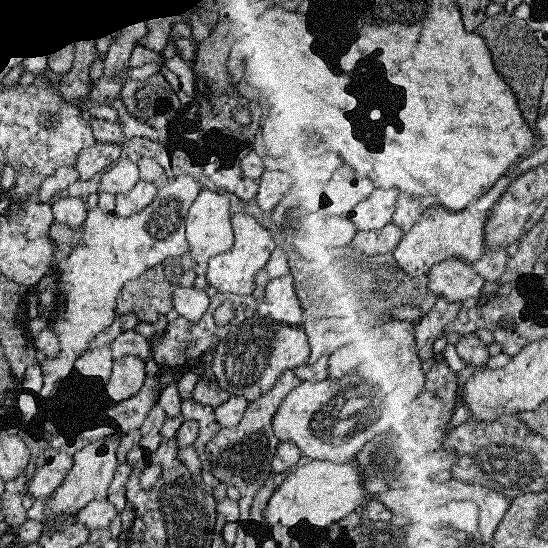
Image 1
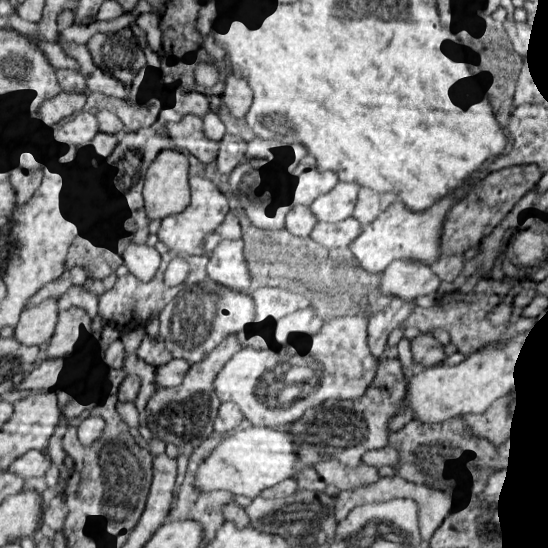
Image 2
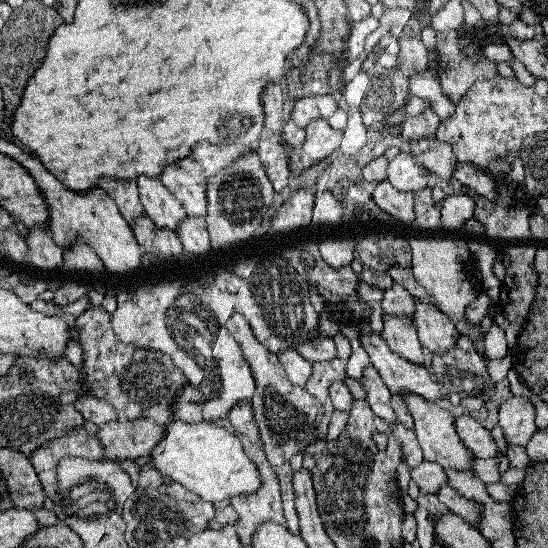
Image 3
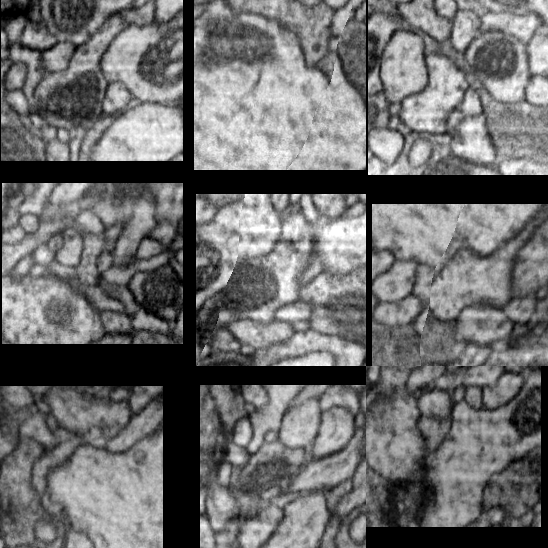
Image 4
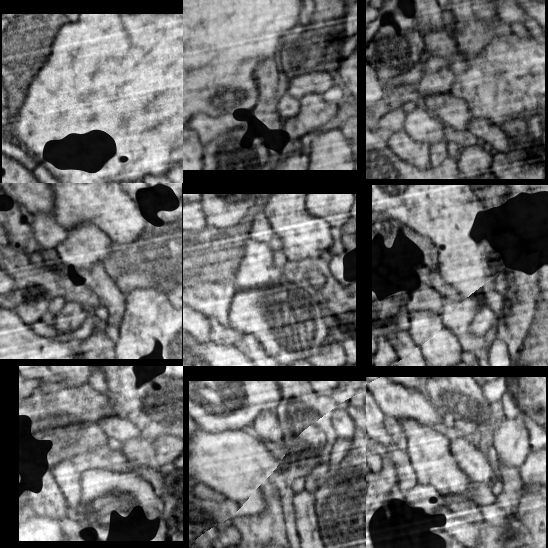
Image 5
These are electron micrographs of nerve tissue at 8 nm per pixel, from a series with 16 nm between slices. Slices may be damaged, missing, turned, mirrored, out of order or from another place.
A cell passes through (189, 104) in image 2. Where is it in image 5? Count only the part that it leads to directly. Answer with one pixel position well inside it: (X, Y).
(318, 81)

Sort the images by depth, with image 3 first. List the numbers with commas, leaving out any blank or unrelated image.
3, 5, 1, 4, 2

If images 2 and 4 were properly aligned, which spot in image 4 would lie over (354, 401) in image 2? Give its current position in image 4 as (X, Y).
(261, 259)

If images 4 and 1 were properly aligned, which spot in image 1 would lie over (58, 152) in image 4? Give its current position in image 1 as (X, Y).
(228, 509)

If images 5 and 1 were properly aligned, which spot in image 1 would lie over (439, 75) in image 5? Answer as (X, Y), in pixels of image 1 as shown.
(105, 126)

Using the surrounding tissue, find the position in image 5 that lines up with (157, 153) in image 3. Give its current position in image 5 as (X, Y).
(162, 152)

